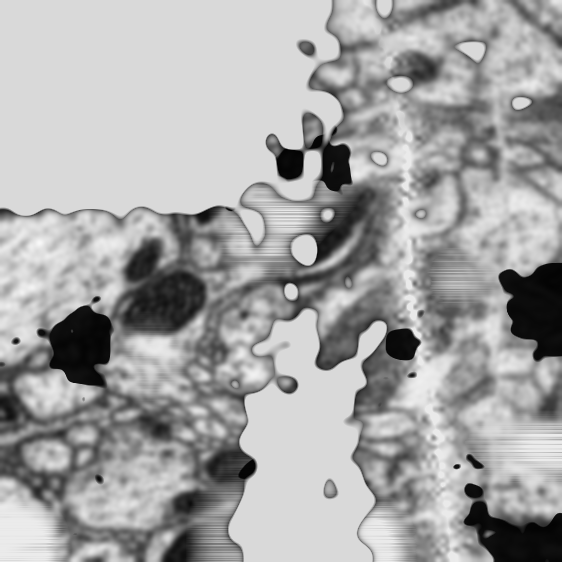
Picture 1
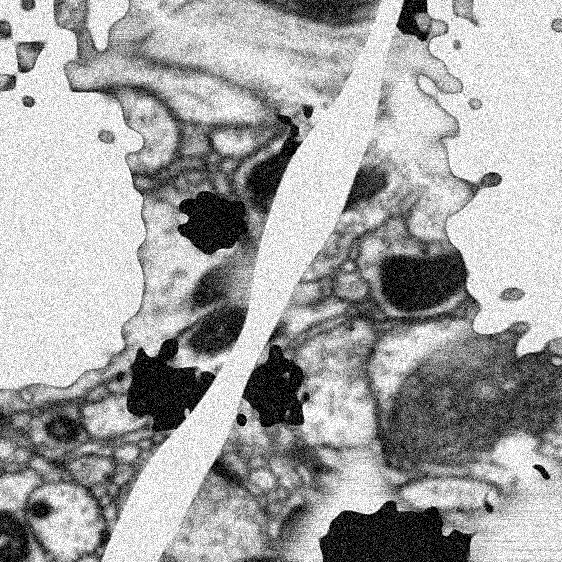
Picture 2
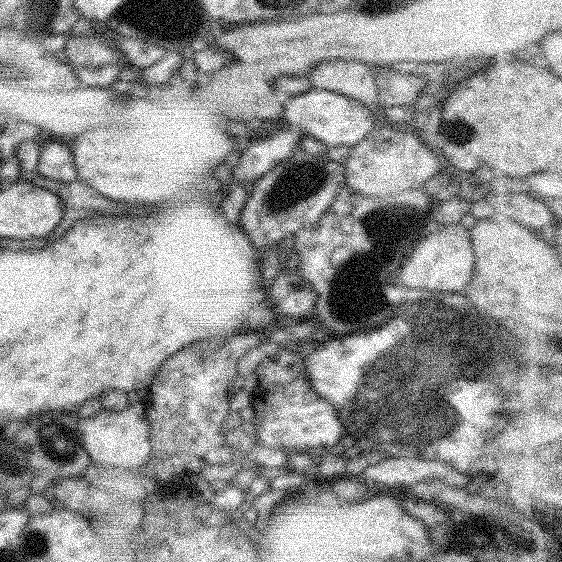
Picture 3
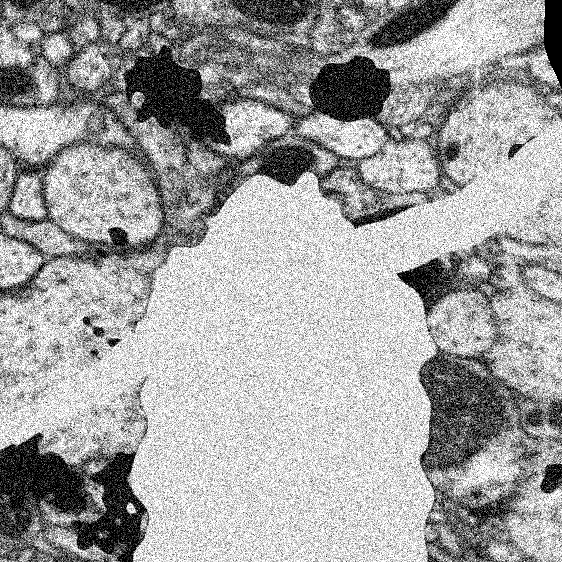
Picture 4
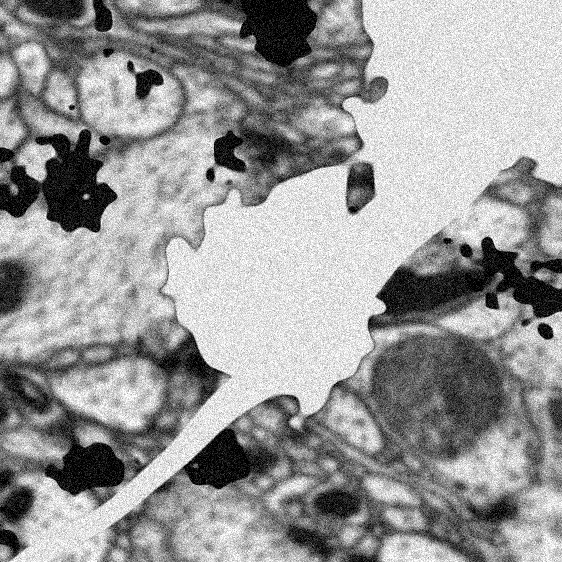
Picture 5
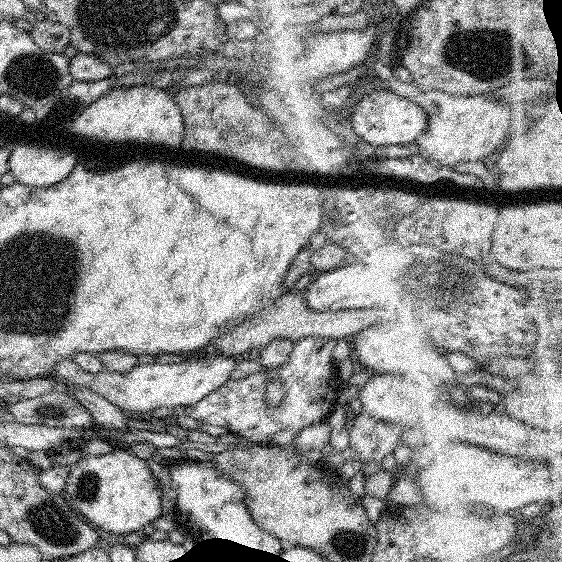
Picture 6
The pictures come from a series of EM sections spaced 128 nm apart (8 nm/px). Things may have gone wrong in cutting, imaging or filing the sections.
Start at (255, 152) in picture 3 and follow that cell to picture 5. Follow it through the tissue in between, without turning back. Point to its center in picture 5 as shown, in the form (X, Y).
(329, 122)

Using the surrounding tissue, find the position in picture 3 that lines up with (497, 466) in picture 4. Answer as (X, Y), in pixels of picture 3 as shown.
(487, 399)

